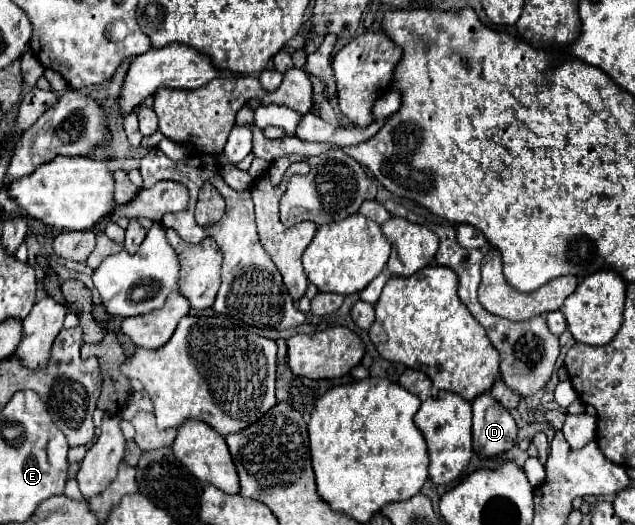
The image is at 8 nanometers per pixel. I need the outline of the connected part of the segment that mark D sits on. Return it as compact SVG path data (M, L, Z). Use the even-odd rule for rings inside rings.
M488 393L478 395L472 401L474 425L472 443L474 451L492 459L510 451L516 443L516 421L514 417Z

